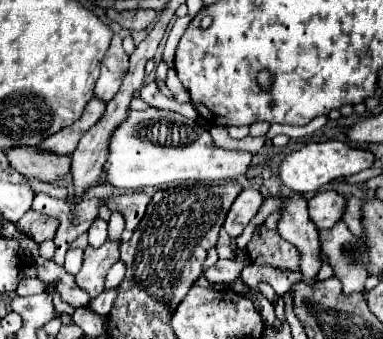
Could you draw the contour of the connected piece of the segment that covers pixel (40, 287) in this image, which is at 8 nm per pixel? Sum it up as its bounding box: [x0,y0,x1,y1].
[16,278,54,296]

